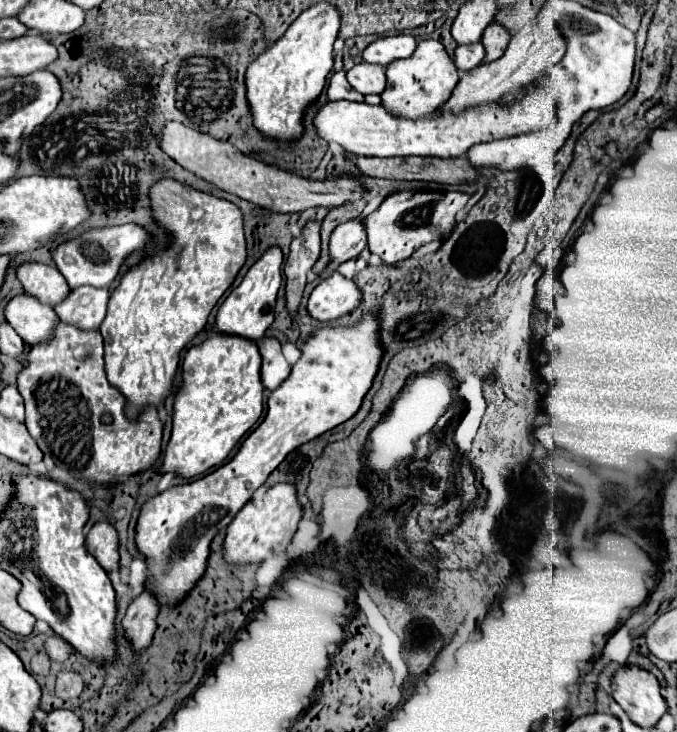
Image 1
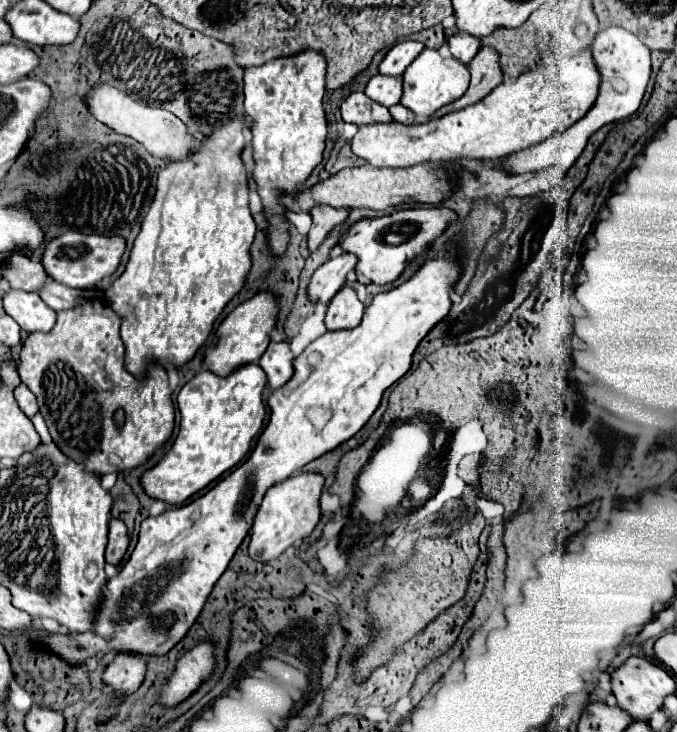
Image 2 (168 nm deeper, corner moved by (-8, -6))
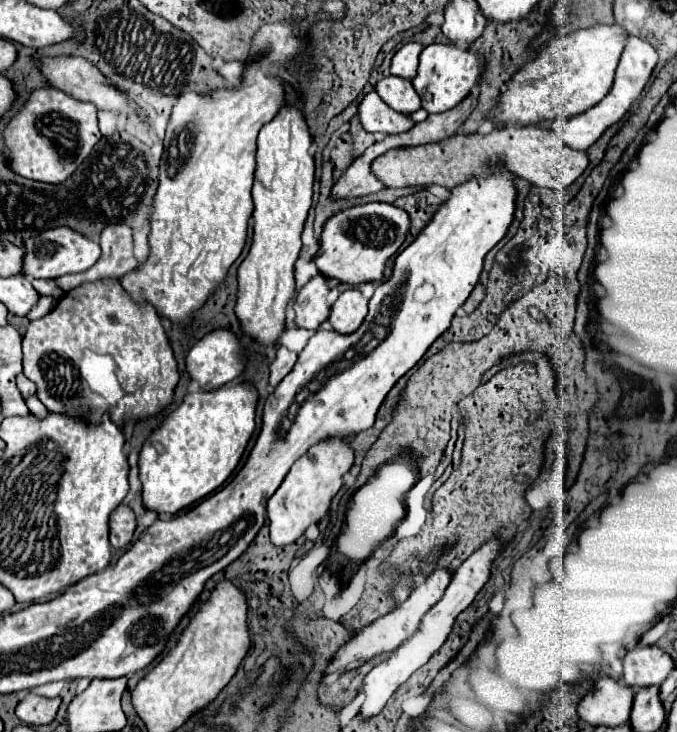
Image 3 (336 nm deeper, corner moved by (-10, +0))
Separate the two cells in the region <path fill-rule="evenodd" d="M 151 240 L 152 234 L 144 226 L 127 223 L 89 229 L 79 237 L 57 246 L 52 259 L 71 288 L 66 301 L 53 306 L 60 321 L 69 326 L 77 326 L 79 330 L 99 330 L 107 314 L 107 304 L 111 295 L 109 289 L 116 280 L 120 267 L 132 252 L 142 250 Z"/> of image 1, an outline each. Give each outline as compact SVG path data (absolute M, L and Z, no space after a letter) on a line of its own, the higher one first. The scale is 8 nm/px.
M133 223L89 229L57 246L52 259L71 289L86 285L110 289L126 258L132 252L142 250L151 240L152 234L144 226Z
M80 286L67 294L66 301L53 306L61 322L77 326L79 330L99 330L107 314L110 298L107 288Z

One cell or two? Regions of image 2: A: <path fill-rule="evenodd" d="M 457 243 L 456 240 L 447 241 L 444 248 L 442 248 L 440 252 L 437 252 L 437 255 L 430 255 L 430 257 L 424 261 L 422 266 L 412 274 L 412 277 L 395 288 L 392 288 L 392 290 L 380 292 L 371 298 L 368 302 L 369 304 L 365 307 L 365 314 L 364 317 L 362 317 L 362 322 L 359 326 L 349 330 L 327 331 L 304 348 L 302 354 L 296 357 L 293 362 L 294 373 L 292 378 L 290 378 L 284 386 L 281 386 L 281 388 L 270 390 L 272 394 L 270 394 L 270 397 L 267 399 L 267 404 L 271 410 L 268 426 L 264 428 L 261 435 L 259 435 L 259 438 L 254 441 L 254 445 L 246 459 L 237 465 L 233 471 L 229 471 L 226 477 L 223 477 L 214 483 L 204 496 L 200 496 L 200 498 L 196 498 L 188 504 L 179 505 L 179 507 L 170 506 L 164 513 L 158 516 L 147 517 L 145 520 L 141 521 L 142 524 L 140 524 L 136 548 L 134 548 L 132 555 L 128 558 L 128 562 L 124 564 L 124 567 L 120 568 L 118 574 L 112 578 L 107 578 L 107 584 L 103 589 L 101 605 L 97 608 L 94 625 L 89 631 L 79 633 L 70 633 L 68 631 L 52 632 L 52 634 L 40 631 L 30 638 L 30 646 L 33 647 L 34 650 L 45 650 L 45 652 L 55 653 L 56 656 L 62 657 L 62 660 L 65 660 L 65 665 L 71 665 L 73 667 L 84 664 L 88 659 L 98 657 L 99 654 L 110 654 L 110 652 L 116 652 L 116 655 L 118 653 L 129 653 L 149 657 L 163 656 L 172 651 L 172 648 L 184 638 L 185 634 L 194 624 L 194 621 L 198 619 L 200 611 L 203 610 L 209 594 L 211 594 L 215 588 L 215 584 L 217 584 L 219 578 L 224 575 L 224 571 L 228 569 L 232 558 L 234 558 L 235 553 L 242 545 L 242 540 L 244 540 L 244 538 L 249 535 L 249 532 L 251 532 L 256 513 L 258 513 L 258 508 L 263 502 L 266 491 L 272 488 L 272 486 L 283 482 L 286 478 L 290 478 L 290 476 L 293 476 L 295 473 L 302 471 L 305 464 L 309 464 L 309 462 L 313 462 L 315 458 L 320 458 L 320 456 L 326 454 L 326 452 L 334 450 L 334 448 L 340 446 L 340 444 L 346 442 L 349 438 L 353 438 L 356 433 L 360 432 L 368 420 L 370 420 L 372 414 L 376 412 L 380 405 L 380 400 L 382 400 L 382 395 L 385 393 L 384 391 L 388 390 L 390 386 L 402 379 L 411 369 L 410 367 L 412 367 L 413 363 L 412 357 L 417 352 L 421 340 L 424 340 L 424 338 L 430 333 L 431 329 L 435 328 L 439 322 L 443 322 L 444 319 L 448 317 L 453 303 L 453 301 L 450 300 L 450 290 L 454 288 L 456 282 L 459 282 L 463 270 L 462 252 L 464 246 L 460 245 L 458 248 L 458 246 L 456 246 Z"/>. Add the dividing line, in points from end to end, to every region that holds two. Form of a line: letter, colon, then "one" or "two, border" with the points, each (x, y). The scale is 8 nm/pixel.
A: one

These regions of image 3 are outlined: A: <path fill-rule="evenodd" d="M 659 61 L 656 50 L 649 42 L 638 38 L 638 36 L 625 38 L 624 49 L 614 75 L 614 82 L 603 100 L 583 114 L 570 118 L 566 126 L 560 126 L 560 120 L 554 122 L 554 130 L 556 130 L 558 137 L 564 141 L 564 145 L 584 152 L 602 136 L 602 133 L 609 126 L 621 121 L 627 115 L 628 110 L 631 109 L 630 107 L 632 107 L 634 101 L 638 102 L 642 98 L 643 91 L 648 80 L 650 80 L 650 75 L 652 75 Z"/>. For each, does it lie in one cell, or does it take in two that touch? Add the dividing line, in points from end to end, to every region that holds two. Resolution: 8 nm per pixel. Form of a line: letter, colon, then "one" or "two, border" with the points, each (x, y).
A: one

